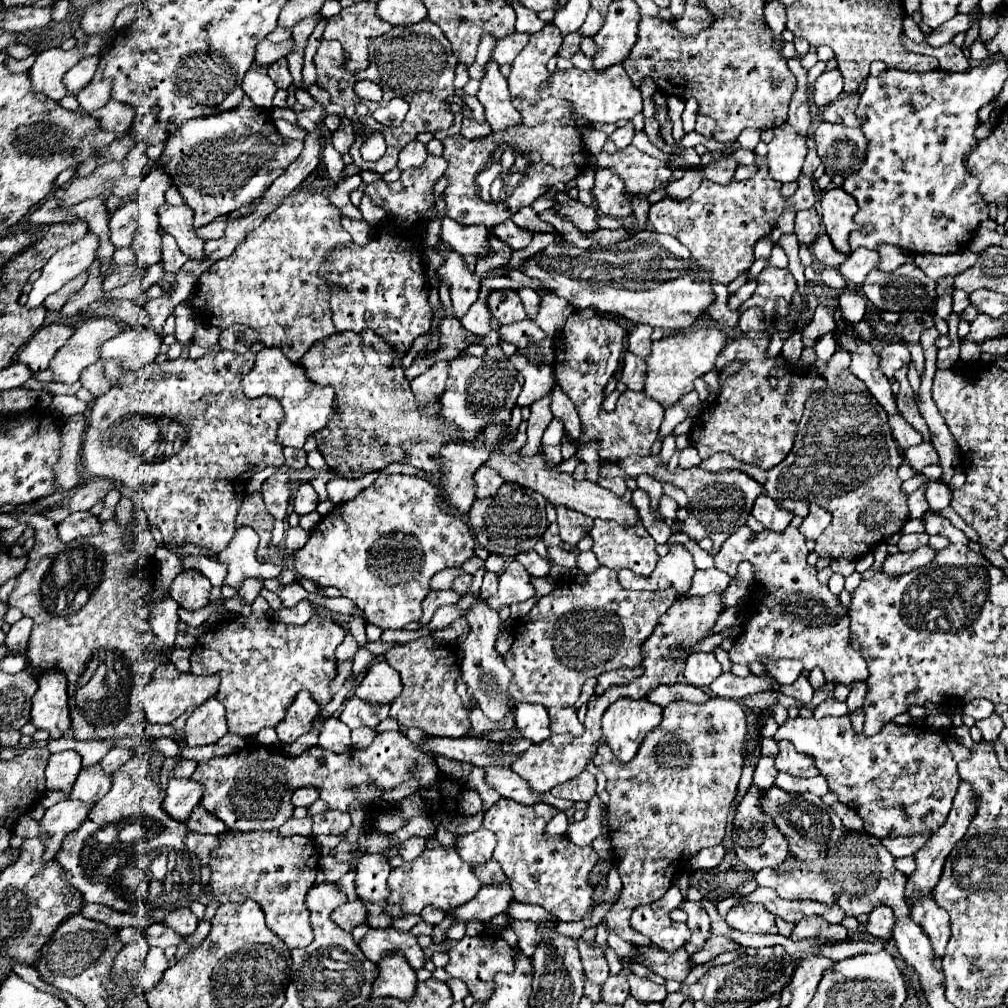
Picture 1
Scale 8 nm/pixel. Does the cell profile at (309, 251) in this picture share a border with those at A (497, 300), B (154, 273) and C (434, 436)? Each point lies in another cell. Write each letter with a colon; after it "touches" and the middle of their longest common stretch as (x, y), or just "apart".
A: apart
B: apart
C: touches (315, 344)

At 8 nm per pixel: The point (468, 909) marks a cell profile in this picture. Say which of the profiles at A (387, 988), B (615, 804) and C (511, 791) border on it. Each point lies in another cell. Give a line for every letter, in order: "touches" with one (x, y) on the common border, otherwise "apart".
A: apart
B: apart
C: apart

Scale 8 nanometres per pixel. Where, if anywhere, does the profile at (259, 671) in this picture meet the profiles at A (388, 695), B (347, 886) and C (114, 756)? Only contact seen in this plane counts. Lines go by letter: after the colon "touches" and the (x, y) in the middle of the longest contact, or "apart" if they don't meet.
A: apart
B: apart
C: apart

